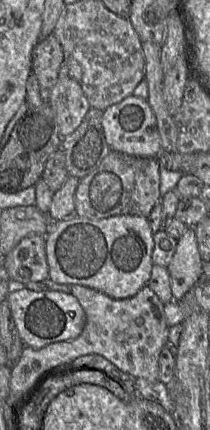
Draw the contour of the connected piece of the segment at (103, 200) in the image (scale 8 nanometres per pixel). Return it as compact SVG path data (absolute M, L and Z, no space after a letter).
M110 151L100 164L80 179L75 191L75 216L101 220L118 215L147 218L160 200L160 164L154 157L136 157Z

